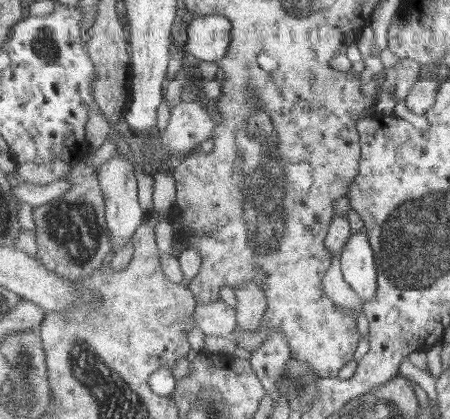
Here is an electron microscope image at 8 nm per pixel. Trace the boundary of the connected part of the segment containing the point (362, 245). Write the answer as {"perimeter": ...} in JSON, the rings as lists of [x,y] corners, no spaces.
{"perimeter":[[[363,226],[351,235],[340,256],[345,281],[365,301],[373,299],[379,291],[381,270],[378,269],[375,254],[367,227]]]}

